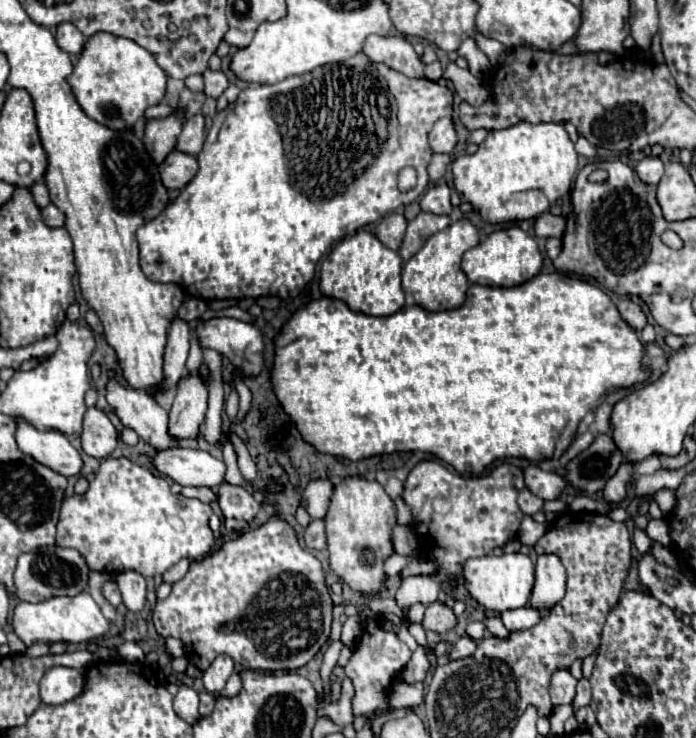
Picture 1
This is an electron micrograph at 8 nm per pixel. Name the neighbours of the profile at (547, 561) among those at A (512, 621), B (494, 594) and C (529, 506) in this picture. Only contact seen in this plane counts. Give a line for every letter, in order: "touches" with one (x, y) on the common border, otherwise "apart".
A: touches (535, 608)
B: touches (532, 584)
C: apart

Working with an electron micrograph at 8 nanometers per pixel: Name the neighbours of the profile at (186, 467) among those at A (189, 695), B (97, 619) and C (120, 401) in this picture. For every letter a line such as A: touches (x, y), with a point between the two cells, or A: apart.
A: apart
B: apart
C: touches (168, 447)

